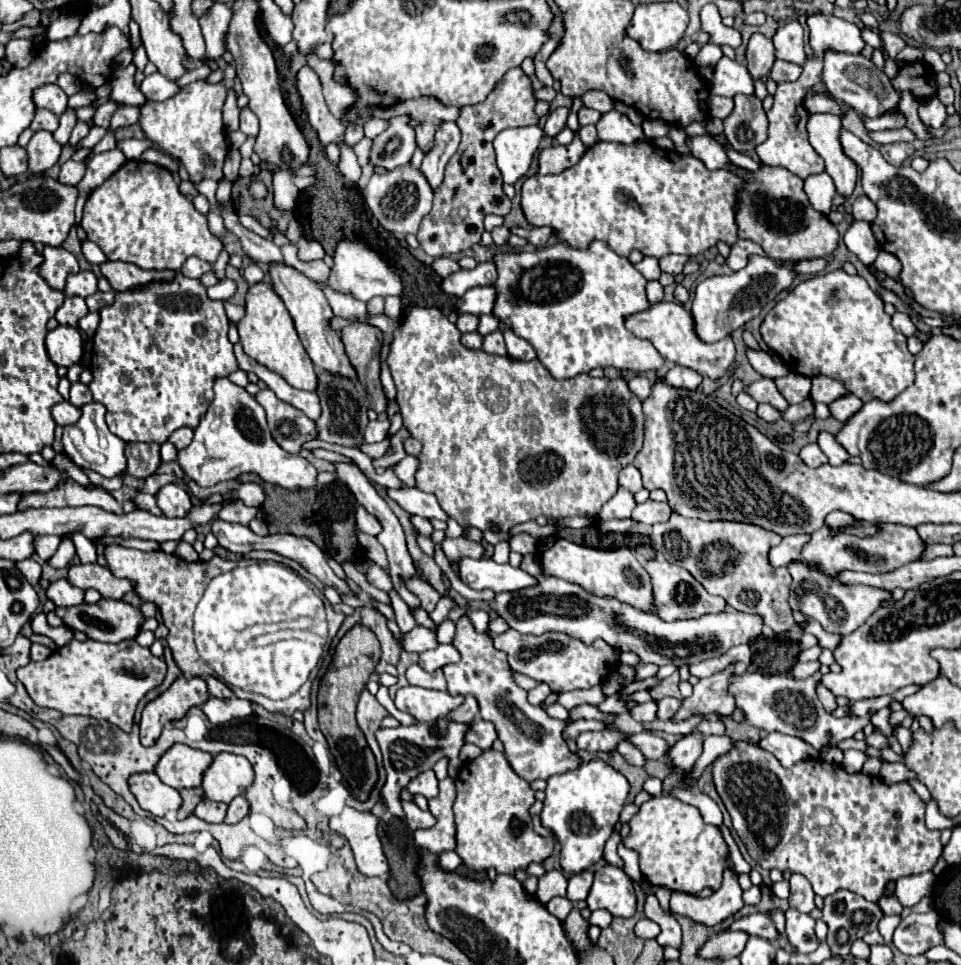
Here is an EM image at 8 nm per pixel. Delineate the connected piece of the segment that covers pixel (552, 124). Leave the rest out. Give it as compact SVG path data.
M558 106L558 108L550 110L548 120L546 120L546 126L544 126L544 132L546 132L548 136L556 136L556 134L566 126L568 114L570 114L568 106Z

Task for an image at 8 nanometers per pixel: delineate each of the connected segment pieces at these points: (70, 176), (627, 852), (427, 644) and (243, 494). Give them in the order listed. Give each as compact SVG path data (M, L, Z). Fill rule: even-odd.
M68 160L66 164L60 166L60 176L58 180L66 186L78 186L78 182L84 178L84 172L86 172L86 166L82 162L74 162L74 160Z
M624 848L624 852L618 852L618 856L624 860L624 872L636 880L636 882L642 882L642 872L640 872L640 866L638 866L638 854L630 848Z
M416 626L408 634L404 634L404 642L402 642L402 648L406 652L418 652L418 654L424 650L436 648L436 646L438 646L438 642L436 642L434 630L428 630L424 626Z
M240 484L238 490L224 494L224 502L230 498L240 498L246 506L260 506L264 502L264 492L258 484Z

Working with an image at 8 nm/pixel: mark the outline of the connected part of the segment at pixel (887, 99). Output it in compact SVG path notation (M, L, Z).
M824 52L824 68L822 68L822 80L828 88L828 92L842 100L846 106L854 108L860 114L866 114L870 118L876 118L878 114L884 114L884 110L890 110L896 106L896 90L892 90L892 84L888 76L872 64L872 60L864 58L862 54L848 54L848 52Z

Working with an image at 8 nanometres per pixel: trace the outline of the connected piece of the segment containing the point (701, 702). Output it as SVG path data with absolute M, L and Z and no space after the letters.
M730 664L726 670L700 680L694 686L694 694L682 702L680 714L676 714L674 720L684 720L692 716L694 712L700 714L732 714L734 710L734 698L728 690L730 680L736 676L734 674L736 664Z

